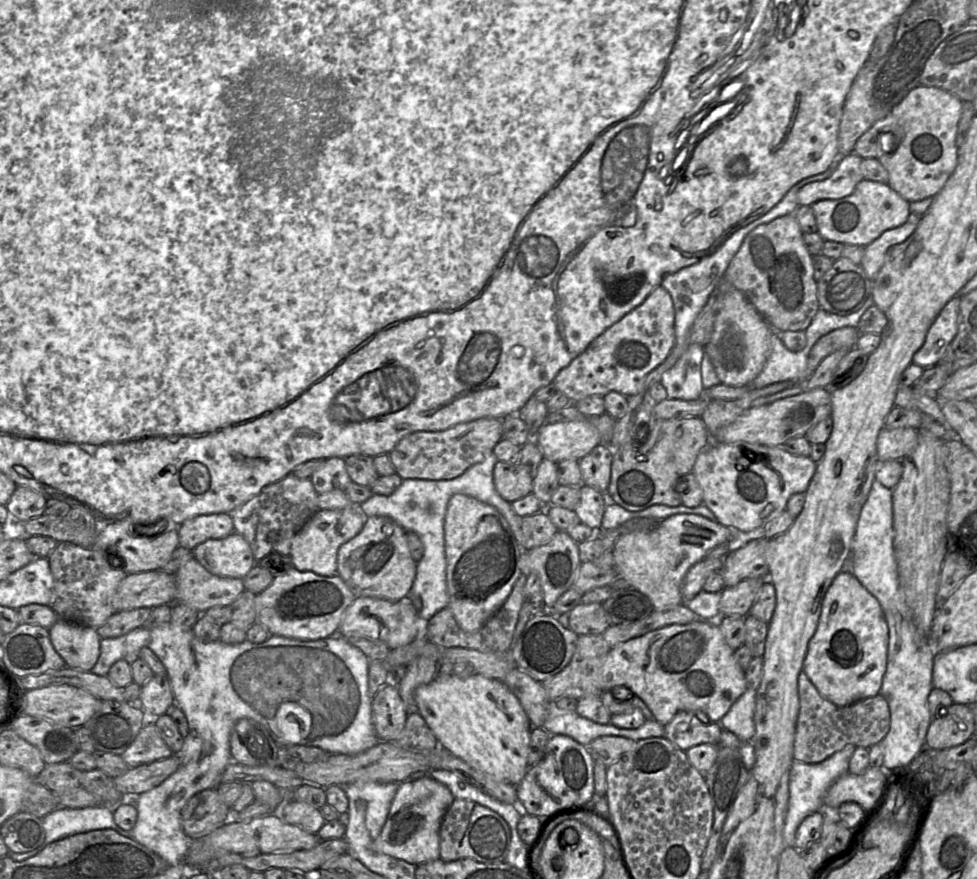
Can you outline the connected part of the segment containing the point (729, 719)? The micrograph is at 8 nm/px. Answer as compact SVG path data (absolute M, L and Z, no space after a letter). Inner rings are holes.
M748 687L719 721L721 727L747 742L755 734L756 689Z

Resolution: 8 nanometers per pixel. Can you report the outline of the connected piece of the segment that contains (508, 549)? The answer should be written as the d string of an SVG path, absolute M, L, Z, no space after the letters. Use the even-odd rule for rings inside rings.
M455 494L448 502L444 519L444 541L448 608L462 630L475 633L502 607L510 595L522 574L519 560L523 550L508 522L496 508L464 494Z

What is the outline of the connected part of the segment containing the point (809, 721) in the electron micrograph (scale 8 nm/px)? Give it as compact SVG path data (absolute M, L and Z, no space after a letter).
M801 671L798 676L799 713L796 722L793 758L800 762L819 763L835 752L852 744L856 747L870 748L880 743L890 730L890 709L886 699L882 695L869 697L847 706L836 706L820 695L808 676Z

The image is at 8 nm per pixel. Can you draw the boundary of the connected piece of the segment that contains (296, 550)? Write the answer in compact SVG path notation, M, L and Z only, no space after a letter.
M357 506L340 510L319 509L292 538L290 556L293 567L322 576L334 576L337 574L338 549L362 530L364 522L365 517Z

